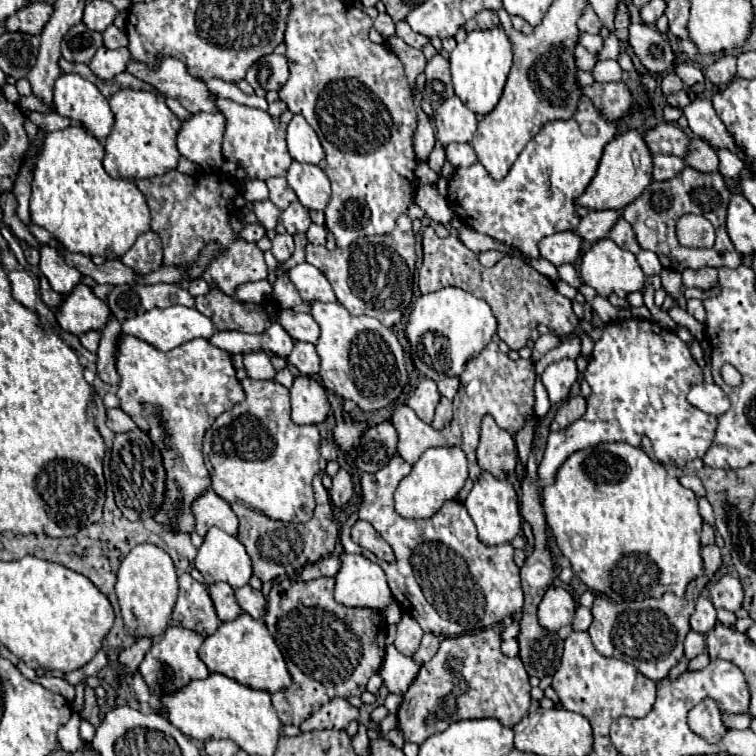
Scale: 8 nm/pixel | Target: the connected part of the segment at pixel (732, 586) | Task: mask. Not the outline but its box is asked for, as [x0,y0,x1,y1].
[710,575,744,611]

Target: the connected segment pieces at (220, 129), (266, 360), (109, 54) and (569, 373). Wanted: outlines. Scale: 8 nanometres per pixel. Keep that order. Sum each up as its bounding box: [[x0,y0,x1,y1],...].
[[178,113,224,169],[244,353,276,381],[88,47,130,79],[542,359,578,403]]

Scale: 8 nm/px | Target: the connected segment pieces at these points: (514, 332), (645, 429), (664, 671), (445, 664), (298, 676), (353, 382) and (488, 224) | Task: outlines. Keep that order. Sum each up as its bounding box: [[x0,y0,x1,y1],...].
[[418,227,580,351],[538,319,716,487],[588,543,722,681],[398,629,530,743],[264,577,386,725],[310,301,406,411],[448,95,618,257]]

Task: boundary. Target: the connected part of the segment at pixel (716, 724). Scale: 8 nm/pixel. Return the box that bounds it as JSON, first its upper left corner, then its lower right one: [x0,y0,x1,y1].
[688,699,728,743]

